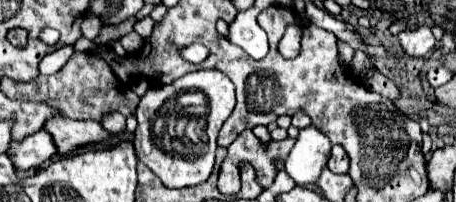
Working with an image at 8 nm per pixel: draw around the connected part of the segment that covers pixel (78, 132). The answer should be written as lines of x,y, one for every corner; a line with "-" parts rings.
65,117
47,119
43,129
53,135
57,151
61,155
67,155
83,145
101,143
109,137
109,133
97,121
75,121

